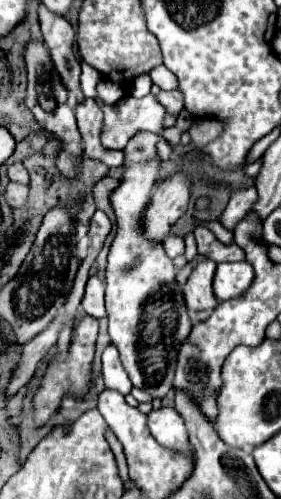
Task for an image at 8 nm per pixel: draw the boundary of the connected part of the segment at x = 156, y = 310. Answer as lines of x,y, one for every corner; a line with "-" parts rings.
142,132
134,136
124,148
124,154
128,156
124,178
110,196
118,220
118,234
110,248
106,268
106,310
112,344
116,344
116,348
120,350
120,360
132,384
150,392
152,398
164,398
172,388
176,348
180,348
180,340
184,340
184,336
188,336
192,328
192,322
184,308
182,288
174,280
176,268
172,260
166,256
162,244
144,240
140,228
142,210
146,208
152,186
158,178
158,140
158,134

